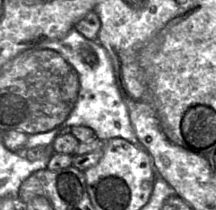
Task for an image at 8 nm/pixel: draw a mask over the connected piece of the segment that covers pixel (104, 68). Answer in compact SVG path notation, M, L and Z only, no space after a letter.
M73 28L64 38L60 40L43 40L33 48L46 48L57 51L74 67L79 75L80 90L78 99L68 118L60 124L60 135L70 134L71 126L83 125L93 129L96 137L104 142L120 137L146 151L135 135L127 106L115 81L111 59L97 40L87 39L76 28Z

